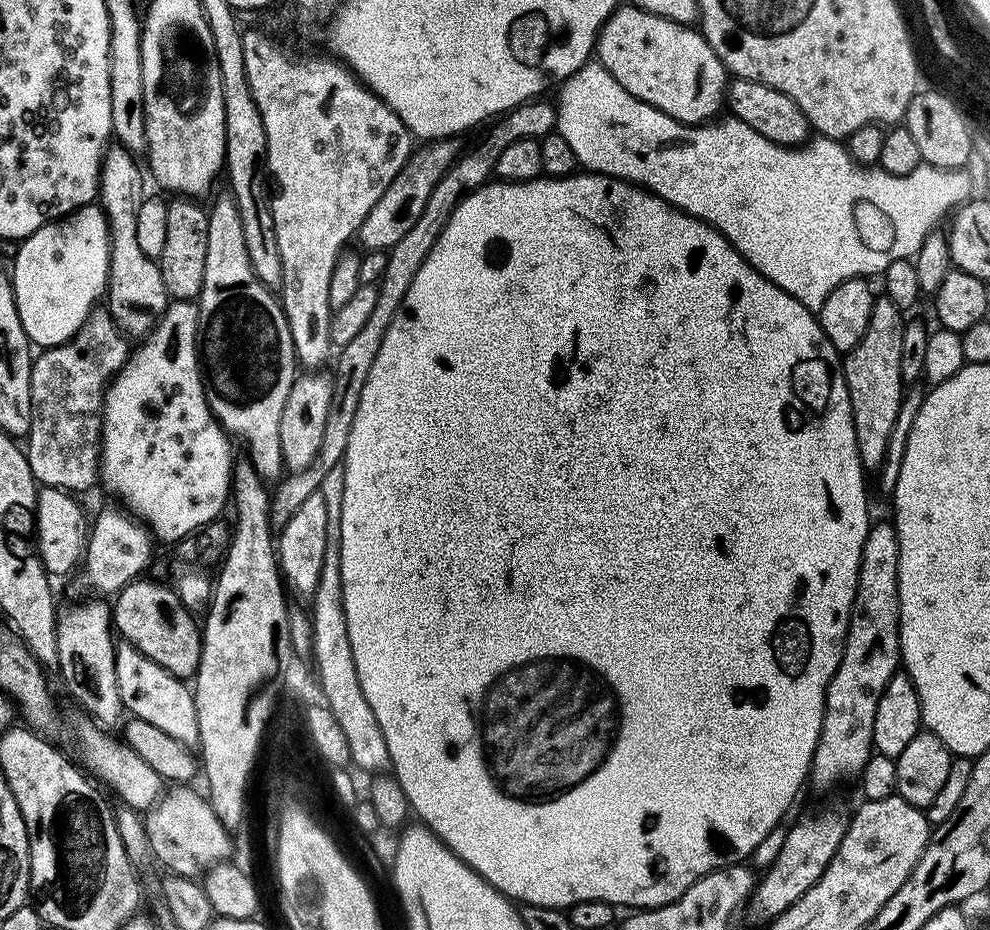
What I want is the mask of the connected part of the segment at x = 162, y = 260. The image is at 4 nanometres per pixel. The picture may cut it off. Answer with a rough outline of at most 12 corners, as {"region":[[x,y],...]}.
{"region":[[167,201],[159,258],[172,300],[195,301],[206,274],[208,208]]}

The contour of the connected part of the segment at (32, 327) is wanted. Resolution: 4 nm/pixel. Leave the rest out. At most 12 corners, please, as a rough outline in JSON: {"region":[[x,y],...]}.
{"region":[[99,203],[19,241],[10,263],[22,330],[65,344],[108,287]]}

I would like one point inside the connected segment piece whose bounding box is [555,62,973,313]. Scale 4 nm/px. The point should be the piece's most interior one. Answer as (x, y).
(808, 218)

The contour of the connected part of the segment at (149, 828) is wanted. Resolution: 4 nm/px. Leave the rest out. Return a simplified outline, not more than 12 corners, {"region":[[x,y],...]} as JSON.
{"region":[[192,786],[169,787],[142,819],[151,855],[196,878],[233,837]]}

